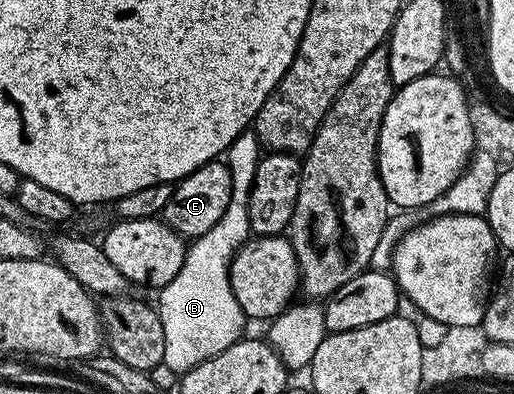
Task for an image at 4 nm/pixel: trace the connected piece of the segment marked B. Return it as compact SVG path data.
M254 132L242 133L227 148L225 163L233 179L233 191L225 215L187 245L181 271L158 290L157 308L161 327L165 327L163 364L180 375L227 350L244 336L244 315L231 286L231 261L235 252L252 236L249 219L250 191L261 158L261 146Z

